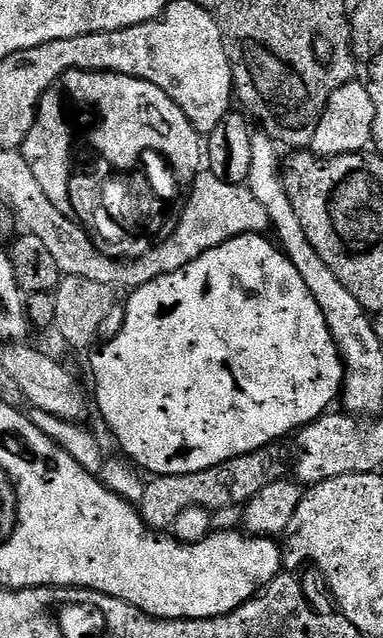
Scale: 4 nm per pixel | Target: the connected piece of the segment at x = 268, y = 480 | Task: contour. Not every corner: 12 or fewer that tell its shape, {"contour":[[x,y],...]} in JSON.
{"contour":[[281,447],[145,485],[142,520],[173,529],[184,510],[245,506],[283,479]]}

